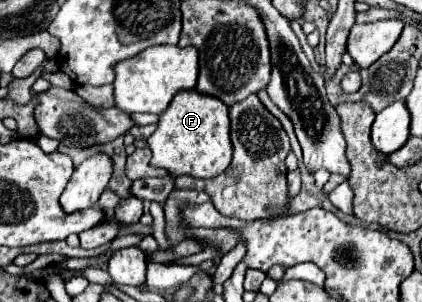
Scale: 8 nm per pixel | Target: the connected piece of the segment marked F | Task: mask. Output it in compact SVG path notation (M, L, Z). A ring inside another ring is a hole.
M188 89L176 93L168 109L160 113L158 127L150 135L148 145L152 149L152 165L164 167L170 175L192 175L192 177L216 177L232 161L232 143L230 143L230 119L228 105L214 95Z

